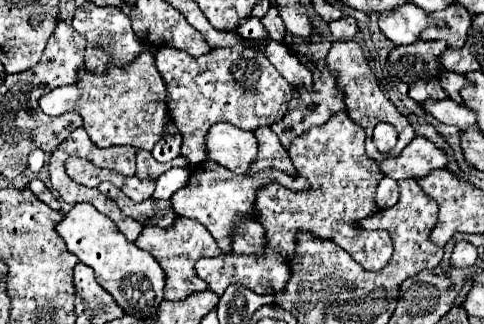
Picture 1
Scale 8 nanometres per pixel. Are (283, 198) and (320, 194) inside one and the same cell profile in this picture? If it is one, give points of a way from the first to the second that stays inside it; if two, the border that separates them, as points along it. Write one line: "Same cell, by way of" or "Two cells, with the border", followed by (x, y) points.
Same cell, by way of (290, 195)

